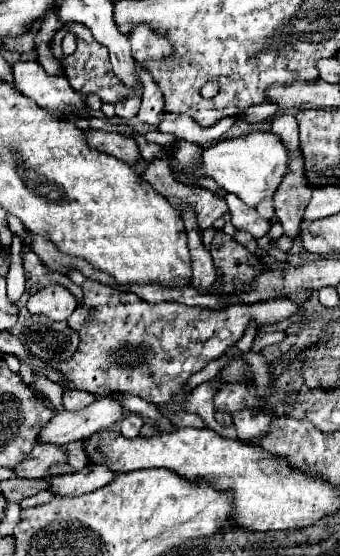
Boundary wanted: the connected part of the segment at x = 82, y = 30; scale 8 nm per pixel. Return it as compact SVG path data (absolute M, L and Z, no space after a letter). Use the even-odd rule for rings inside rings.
M68 22L68 24L64 24L64 26L54 34L54 38L52 38L52 42L50 42L50 50L52 50L54 58L58 58L58 60L62 62L64 76L68 78L70 86L72 86L76 92L80 92L80 94L84 94L84 96L86 96L86 94L98 94L98 96L102 98L102 102L108 102L108 104L118 104L118 102L122 102L122 100L130 94L130 88L128 88L124 82L120 82L120 80L116 78L116 74L112 72L110 58L108 58L108 50L92 38L88 26L84 26L84 24L80 24L80 22ZM66 32L74 32L74 34L78 36L78 48L76 48L76 52L74 52L72 56L64 56L64 54L62 54L62 48L60 48L60 42L62 42L62 38L64 38Z

